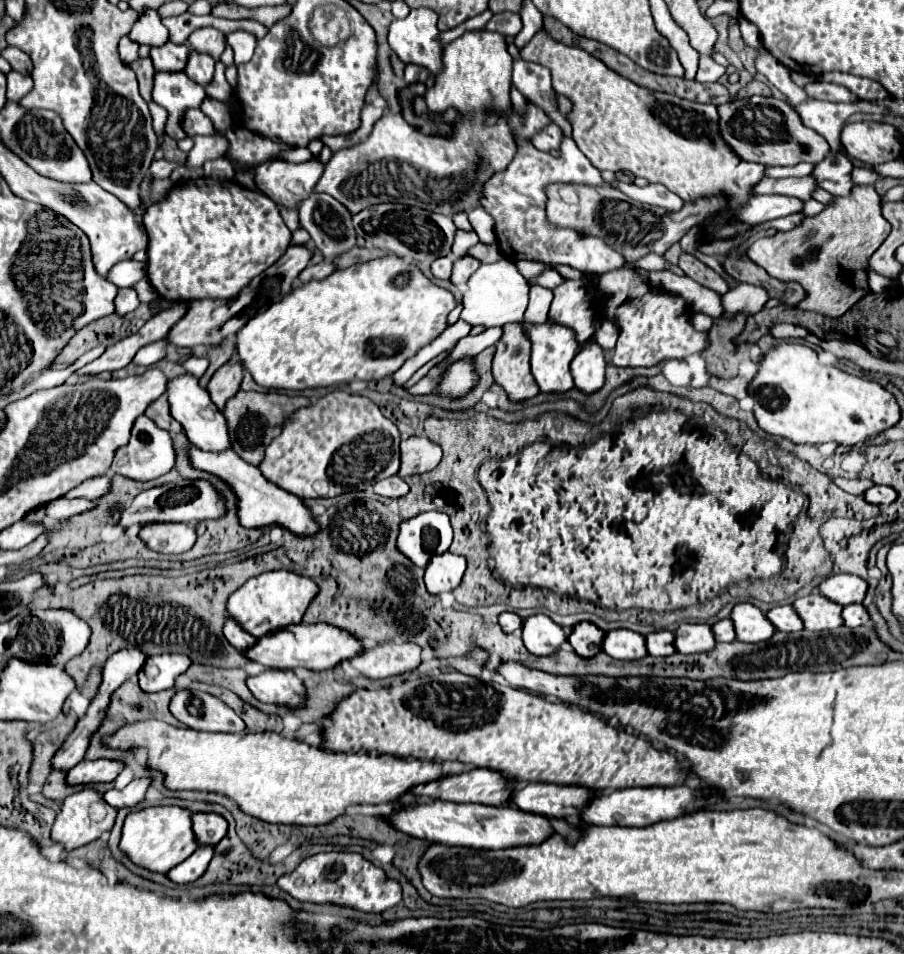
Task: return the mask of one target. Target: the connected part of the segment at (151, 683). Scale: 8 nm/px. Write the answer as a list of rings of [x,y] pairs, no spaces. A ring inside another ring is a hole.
[[[160,654],[150,656],[138,674],[140,688],[144,692],[162,692],[174,686],[178,674],[190,668],[190,658],[186,654]]]

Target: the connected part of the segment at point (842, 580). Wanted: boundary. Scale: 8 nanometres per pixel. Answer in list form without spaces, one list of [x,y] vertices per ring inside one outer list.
[[[832,574],[820,584],[820,594],[840,606],[856,604],[864,600],[868,584],[860,576],[852,574]]]

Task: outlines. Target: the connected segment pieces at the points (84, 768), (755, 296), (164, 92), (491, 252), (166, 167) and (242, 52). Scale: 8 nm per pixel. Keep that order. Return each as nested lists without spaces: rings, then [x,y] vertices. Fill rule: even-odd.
[[[82,760],[72,770],[68,770],[66,784],[68,786],[78,786],[78,784],[112,782],[122,772],[122,768],[124,768],[124,764],[114,762],[114,760],[94,760],[94,762]]]
[[[738,284],[728,294],[722,296],[724,308],[728,308],[730,314],[738,314],[738,312],[754,314],[764,308],[766,300],[768,300],[766,290],[752,286],[752,284]]]
[[[156,72],[152,98],[170,114],[166,122],[166,134],[170,138],[174,140],[186,138],[180,126],[180,118],[184,110],[200,108],[200,102],[204,96],[206,96],[204,88],[192,82],[184,72]]]
[[[478,242],[476,246],[472,246],[466,254],[468,254],[468,256],[472,256],[472,258],[476,258],[476,260],[480,260],[482,264],[498,262],[498,260],[502,258],[502,254],[500,254],[500,250],[498,250],[498,246],[496,246],[496,244],[486,246],[486,244],[482,244],[482,242]]]
[[[156,160],[150,164],[150,170],[148,170],[148,176],[152,176],[152,180],[158,180],[158,178],[170,178],[172,170],[178,168],[180,164],[176,162],[168,162],[168,160]]]
[[[234,30],[226,36],[230,48],[234,50],[234,64],[244,64],[252,58],[254,54],[254,48],[256,48],[256,36],[250,34],[250,32],[244,32],[244,30]]]

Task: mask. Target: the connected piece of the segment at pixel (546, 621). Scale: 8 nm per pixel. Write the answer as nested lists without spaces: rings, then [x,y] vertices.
[[[534,614],[522,622],[522,640],[530,654],[548,656],[566,642],[566,634],[546,614]]]

